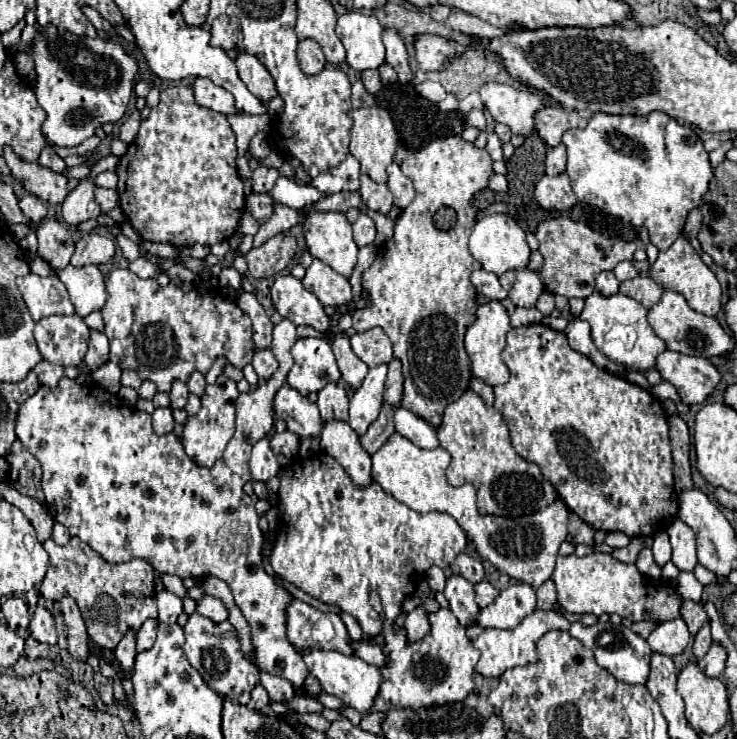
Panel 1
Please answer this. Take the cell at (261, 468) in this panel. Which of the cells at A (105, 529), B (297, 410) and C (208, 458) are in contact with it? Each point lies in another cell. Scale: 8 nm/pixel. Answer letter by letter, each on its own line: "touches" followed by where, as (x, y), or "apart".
A: touches (250, 454)
B: apart
C: apart

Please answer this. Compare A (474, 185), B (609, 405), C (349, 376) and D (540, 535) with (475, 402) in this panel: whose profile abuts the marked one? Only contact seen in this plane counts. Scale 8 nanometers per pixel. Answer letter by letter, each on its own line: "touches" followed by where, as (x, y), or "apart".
A: touches (447, 405)
B: touches (522, 456)
C: apart
D: touches (475, 495)

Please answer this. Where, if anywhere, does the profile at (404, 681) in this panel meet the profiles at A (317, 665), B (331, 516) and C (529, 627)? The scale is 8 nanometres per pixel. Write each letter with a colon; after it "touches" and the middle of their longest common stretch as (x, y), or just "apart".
A: touches (379, 688)
B: touches (381, 606)
C: touches (479, 654)

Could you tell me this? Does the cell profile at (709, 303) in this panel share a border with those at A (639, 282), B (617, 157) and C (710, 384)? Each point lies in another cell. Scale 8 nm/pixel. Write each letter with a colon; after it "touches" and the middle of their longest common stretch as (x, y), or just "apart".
A: touches (655, 281)
B: touches (671, 243)
C: apart

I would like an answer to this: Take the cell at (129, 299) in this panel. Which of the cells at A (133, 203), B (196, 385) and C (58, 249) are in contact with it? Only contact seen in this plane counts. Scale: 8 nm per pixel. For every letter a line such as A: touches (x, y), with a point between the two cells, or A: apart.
A: apart
B: touches (194, 372)
C: apart

